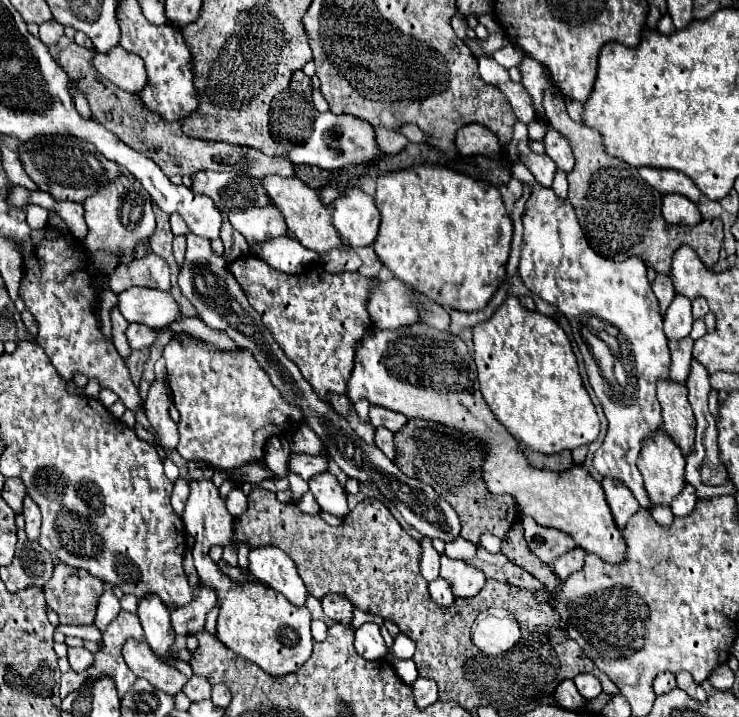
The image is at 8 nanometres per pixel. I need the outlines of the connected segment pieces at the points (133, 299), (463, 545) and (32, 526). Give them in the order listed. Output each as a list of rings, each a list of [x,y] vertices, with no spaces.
[[[133,286],[119,296],[119,310],[127,322],[147,324],[151,328],[165,328],[179,314],[179,304],[169,292]]]
[[[462,537],[446,543],[444,554],[457,560],[470,560],[476,555],[476,546]]]
[[[25,496],[25,500],[23,500],[23,516],[25,516],[27,538],[37,540],[39,538],[39,528],[41,528],[41,510],[31,500],[31,496]]]

